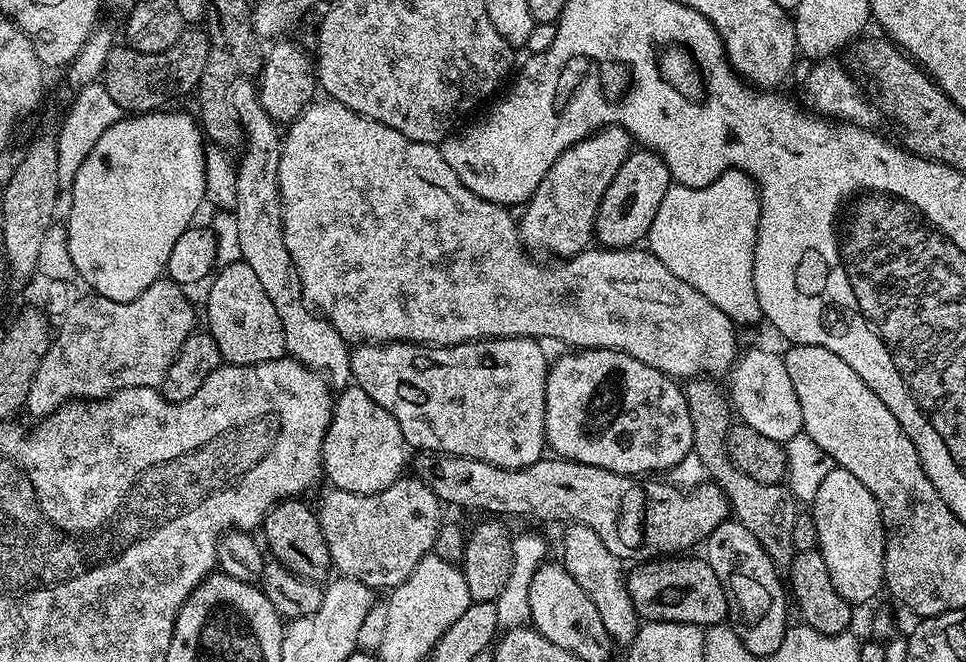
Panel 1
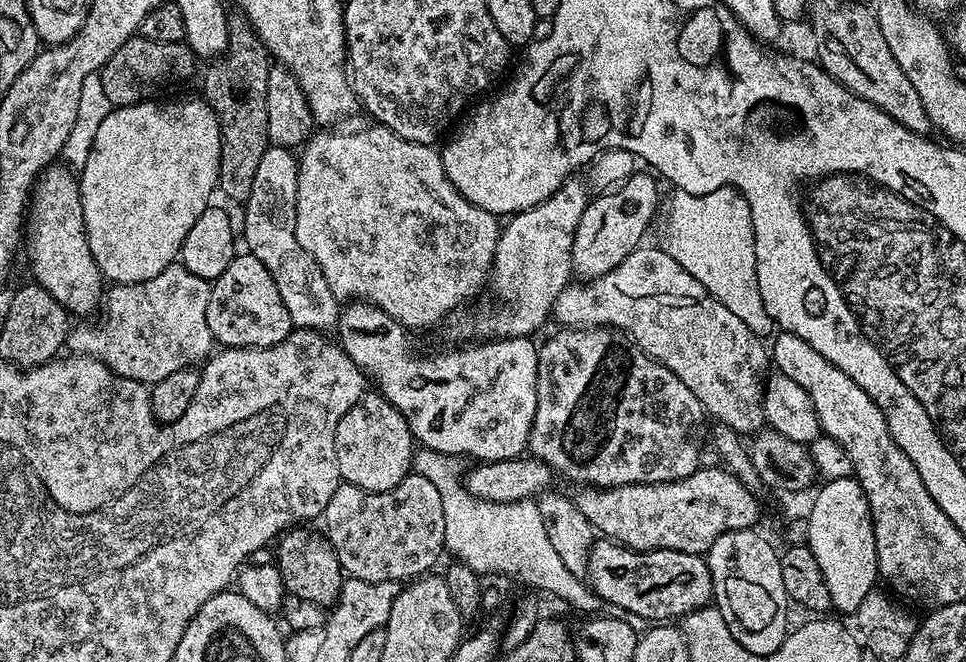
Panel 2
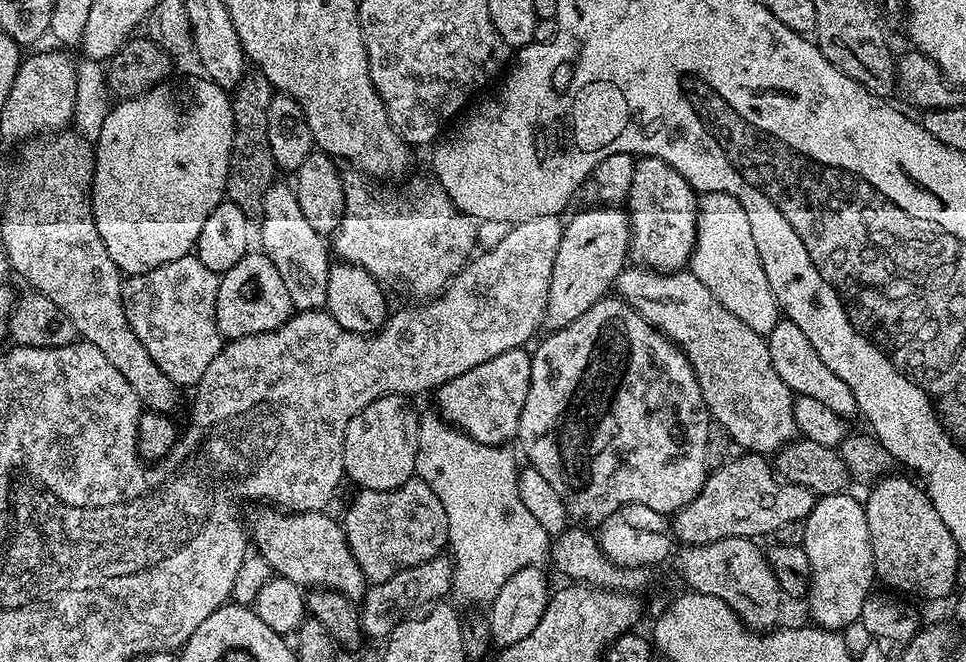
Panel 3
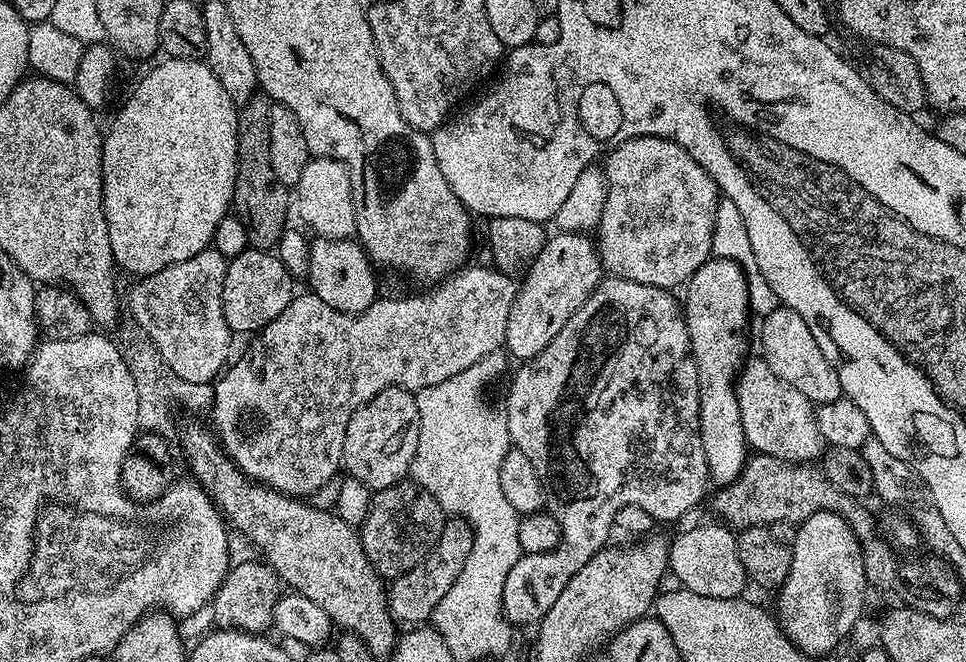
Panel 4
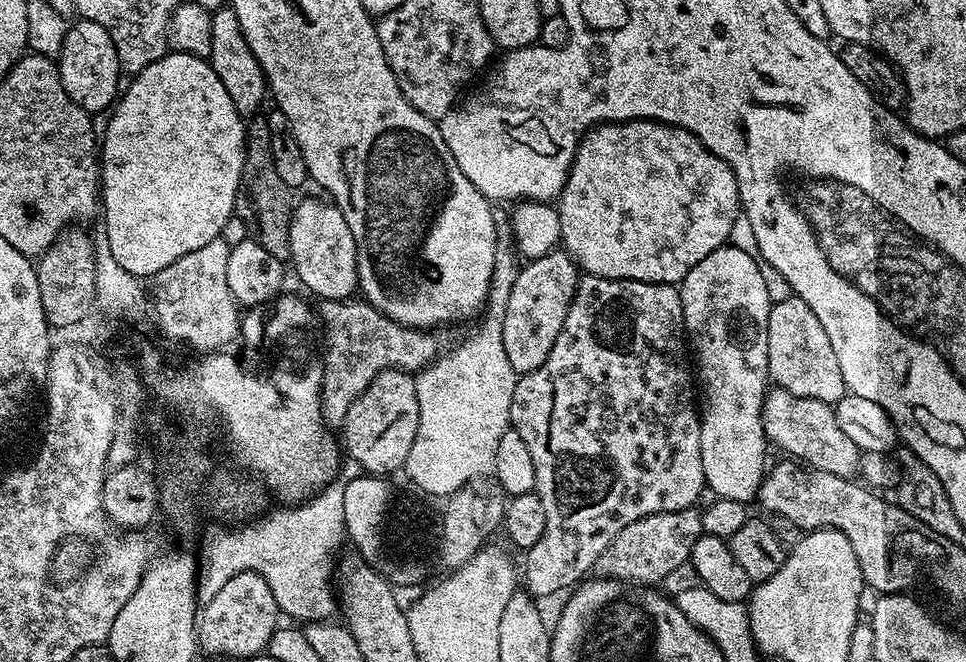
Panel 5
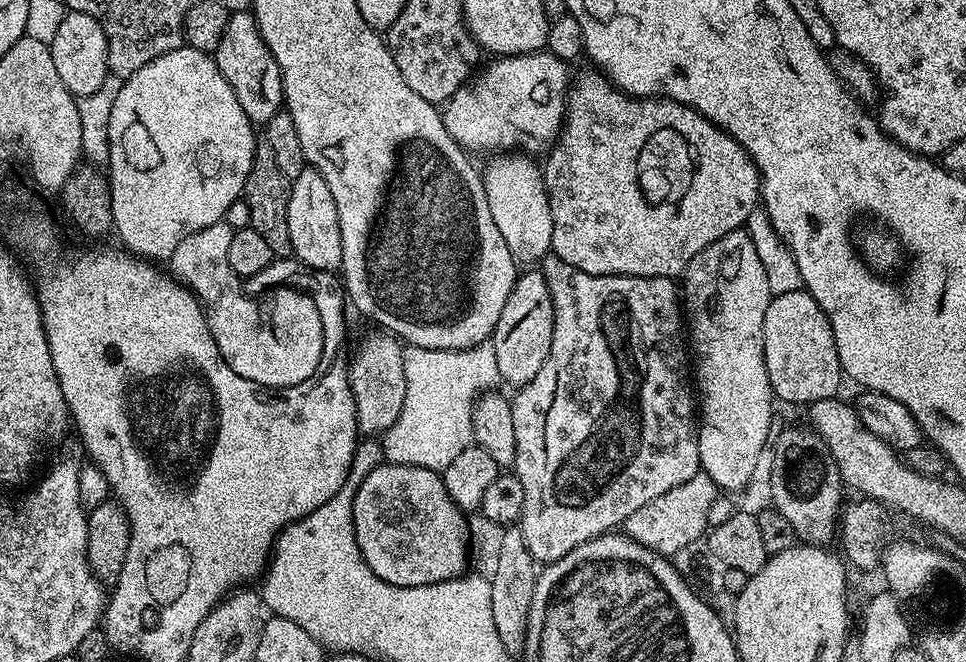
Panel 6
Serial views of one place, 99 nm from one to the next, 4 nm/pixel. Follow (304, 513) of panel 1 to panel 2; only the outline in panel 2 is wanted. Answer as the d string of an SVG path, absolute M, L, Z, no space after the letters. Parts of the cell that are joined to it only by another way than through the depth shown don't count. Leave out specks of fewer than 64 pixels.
M293 526L279 537L274 548L274 563L282 574L282 582L287 595L306 598L328 610L335 605L342 594L346 573L340 567L338 554L334 554L323 531L311 532L308 528L311 527Z

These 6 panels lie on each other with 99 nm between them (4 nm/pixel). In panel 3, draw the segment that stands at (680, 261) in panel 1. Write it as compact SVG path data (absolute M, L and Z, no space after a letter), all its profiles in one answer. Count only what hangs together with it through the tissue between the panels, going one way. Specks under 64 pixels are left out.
M705 192L699 197L696 213L696 245L692 251L690 271L696 275L698 282L714 294L714 298L734 318L746 322L754 334L767 337L774 326L782 318L778 302L774 298L774 290L770 290L770 278L766 278L766 270L762 270L762 258L758 258L758 246L754 246L754 233L750 231L750 218L746 218L746 210L742 210L742 202L738 198L730 198L725 192Z

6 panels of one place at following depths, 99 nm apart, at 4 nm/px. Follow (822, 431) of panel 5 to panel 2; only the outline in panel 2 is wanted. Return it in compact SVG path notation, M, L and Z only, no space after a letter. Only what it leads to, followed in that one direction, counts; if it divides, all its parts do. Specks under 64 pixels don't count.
M638 247L622 258L614 270L595 276L593 280L569 283L562 294L558 294L552 316L560 323L557 325L564 328L619 328L647 356L678 374L713 421L730 426L741 434L755 434L765 427L764 391L766 373L770 368L770 352L765 341L754 335L742 318L737 318L718 302L718 298L710 295L698 278L686 274L686 270L682 270L682 266L678 266L663 248Z

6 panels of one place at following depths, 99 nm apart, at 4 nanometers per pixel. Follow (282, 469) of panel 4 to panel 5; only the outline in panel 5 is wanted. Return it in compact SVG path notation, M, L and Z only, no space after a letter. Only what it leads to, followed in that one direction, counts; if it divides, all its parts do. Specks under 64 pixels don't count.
M363 299L320 300L320 320L328 335L328 353L324 356L324 384L319 385L318 399L324 423L343 425L350 406L370 386L376 375L387 368L401 368L416 374L438 356L436 340L431 331L408 328L404 324L386 318L374 306Z

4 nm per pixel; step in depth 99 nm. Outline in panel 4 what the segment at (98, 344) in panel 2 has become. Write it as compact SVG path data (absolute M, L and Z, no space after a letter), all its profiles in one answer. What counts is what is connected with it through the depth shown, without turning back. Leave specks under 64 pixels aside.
M209 246L194 254L194 258L186 258L186 262L174 262L154 274L137 279L136 285L126 292L126 308L136 319L135 327L158 350L166 366L186 382L212 384L229 363L228 351L232 348L234 333L228 329L222 310L222 286L226 282L227 269L225 256L215 246Z

